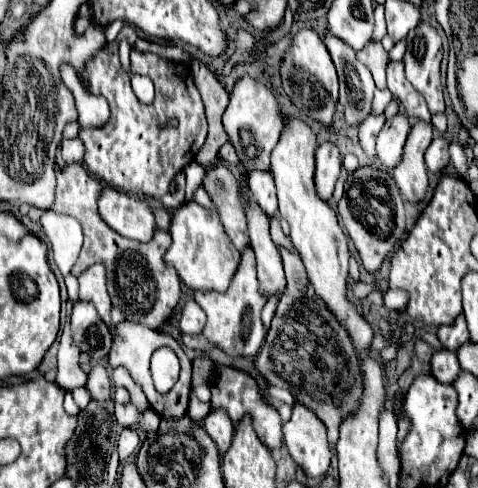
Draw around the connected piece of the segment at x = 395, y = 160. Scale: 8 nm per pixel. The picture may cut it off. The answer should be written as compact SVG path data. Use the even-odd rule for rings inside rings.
M395 114L391 120L385 122L383 130L379 132L379 136L377 136L377 156L387 170L391 170L399 164L409 130L411 130L411 124L409 124L407 116Z

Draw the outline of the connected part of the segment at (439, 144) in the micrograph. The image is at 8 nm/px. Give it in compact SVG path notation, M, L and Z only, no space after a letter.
M435 138L431 146L425 152L425 162L429 172L443 172L443 168L449 164L449 152L447 152L447 140Z

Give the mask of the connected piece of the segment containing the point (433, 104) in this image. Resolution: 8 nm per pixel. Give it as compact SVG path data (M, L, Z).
M419 22L405 40L407 52L403 64L407 80L425 98L431 114L445 112L445 94L439 76L441 36L427 22Z

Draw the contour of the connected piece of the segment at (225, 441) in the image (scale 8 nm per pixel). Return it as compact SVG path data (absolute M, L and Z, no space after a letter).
M223 408L213 410L213 412L203 420L203 428L205 428L207 434L215 440L219 452L225 454L225 452L229 450L229 446L231 446L233 432L235 432L235 426L233 426L229 414L227 414Z

